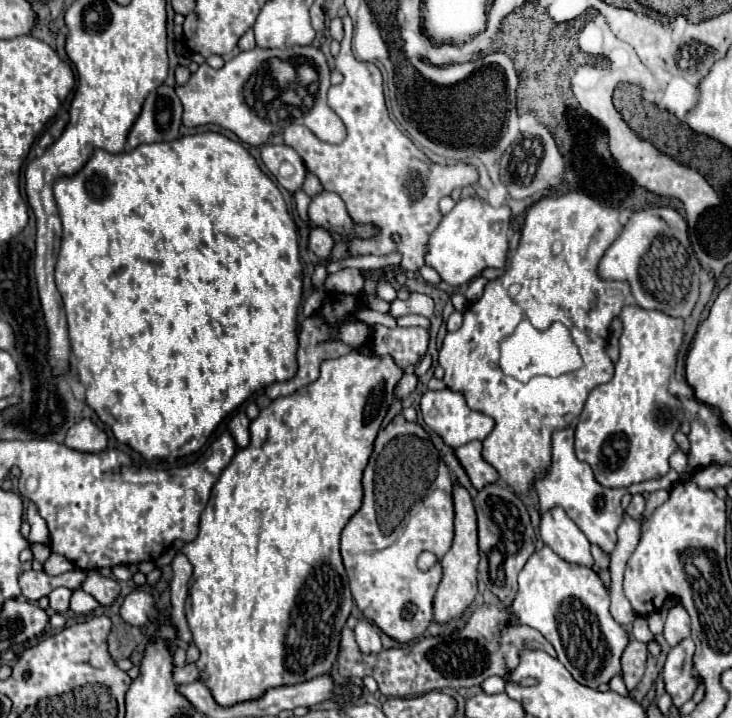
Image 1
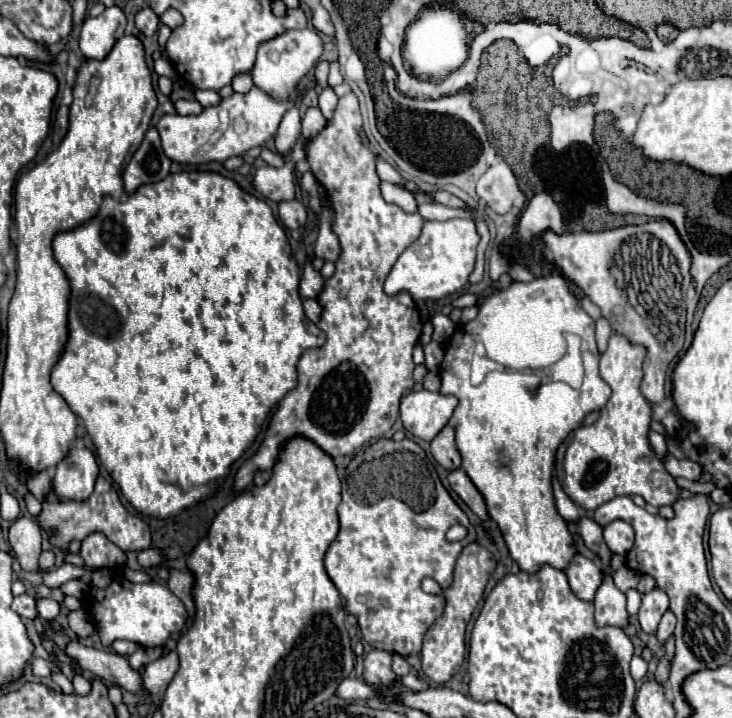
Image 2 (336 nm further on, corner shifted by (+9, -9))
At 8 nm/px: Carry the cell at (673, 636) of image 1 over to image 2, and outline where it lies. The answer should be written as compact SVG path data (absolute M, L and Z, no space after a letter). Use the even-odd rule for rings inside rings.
M652 589L650 593L646 593L642 597L642 607L638 613L638 621L644 629L644 633L654 635L658 629L658 623L666 611L668 611L668 597L664 591Z

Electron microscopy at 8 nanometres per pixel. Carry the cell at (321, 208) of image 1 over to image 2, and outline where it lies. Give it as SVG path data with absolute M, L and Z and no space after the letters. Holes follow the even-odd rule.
M292 161L284 167L260 167L254 175L254 187L258 193L262 193L266 199L272 199L276 203L292 201L296 197L296 185L294 185L294 165Z

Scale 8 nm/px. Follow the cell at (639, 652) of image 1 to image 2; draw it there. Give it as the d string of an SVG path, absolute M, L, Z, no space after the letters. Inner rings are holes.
M634 655L632 661L630 661L630 673L632 673L632 679L634 679L634 681L642 681L642 679L646 677L646 669L648 669L648 663L646 663L642 657Z

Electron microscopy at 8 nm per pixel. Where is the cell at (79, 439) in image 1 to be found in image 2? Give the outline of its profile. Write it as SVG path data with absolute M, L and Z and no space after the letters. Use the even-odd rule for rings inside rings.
M72 447L68 455L58 463L54 473L54 491L58 497L70 499L88 499L98 477L98 463L90 449Z

